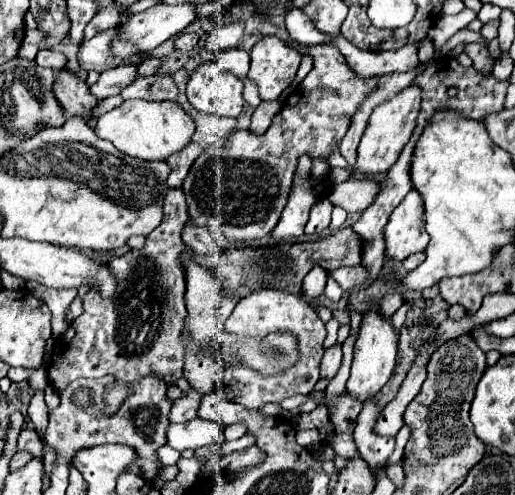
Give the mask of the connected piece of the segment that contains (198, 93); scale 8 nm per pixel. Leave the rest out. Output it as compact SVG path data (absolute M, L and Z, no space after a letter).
M202 63L190 77L186 95L194 109L214 117L238 117L242 113L244 83L220 63Z

